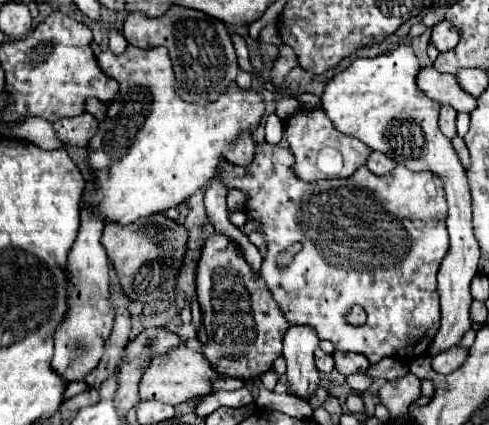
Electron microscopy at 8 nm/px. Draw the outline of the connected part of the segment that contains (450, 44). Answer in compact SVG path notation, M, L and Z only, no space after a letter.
M443 21L443 23L439 23L439 25L433 27L433 31L431 31L431 43L441 53L443 51L451 51L459 43L459 31L451 23Z

